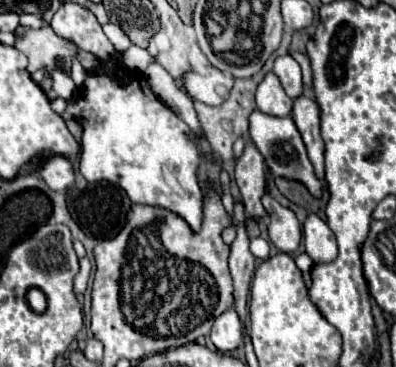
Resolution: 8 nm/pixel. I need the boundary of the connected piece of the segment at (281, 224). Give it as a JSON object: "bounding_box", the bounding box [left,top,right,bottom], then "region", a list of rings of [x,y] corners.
{"bounding_box":[261,192,301,254],"region":[[[265,192],[261,201],[265,210],[271,214],[269,236],[273,244],[285,254],[295,252],[301,244],[301,226],[295,214],[289,208],[283,208],[268,192]]]}

